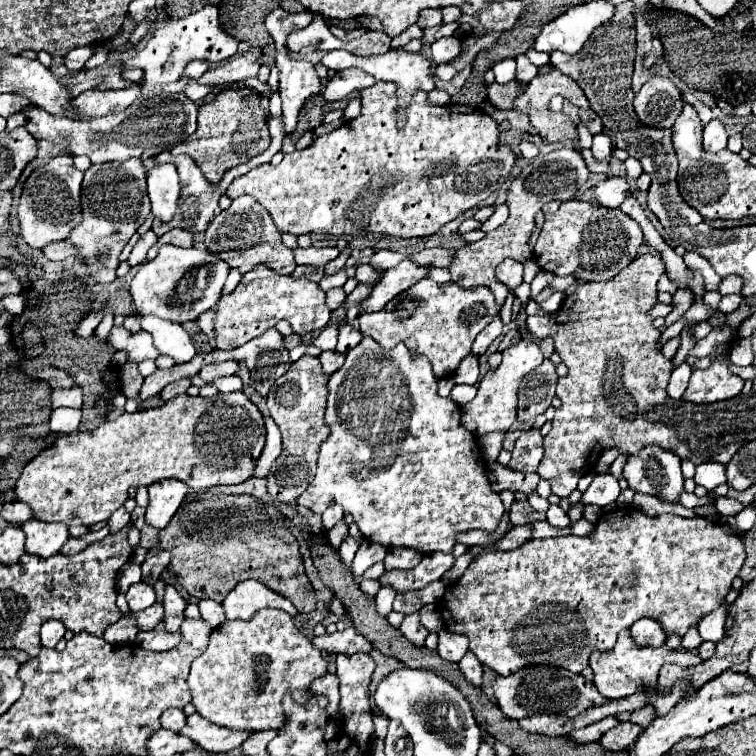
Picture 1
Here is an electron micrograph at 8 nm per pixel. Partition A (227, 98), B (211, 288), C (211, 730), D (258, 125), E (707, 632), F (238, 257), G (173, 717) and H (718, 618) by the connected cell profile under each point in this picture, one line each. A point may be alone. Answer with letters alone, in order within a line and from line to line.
A D
B
C
E H
F
G

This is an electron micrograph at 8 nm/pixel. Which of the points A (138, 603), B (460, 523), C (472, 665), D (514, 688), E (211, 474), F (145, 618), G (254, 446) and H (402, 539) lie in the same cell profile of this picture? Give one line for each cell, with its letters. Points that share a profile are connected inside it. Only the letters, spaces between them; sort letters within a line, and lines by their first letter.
A
B H
C
D
E G
F

